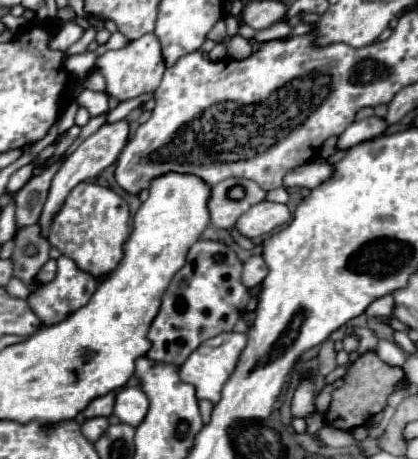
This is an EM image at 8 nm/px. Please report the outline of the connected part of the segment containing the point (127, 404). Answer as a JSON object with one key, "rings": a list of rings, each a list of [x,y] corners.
{"rings":[[[122,387],[116,393],[114,415],[132,427],[138,427],[148,413],[148,397],[142,393],[140,387]]]}

